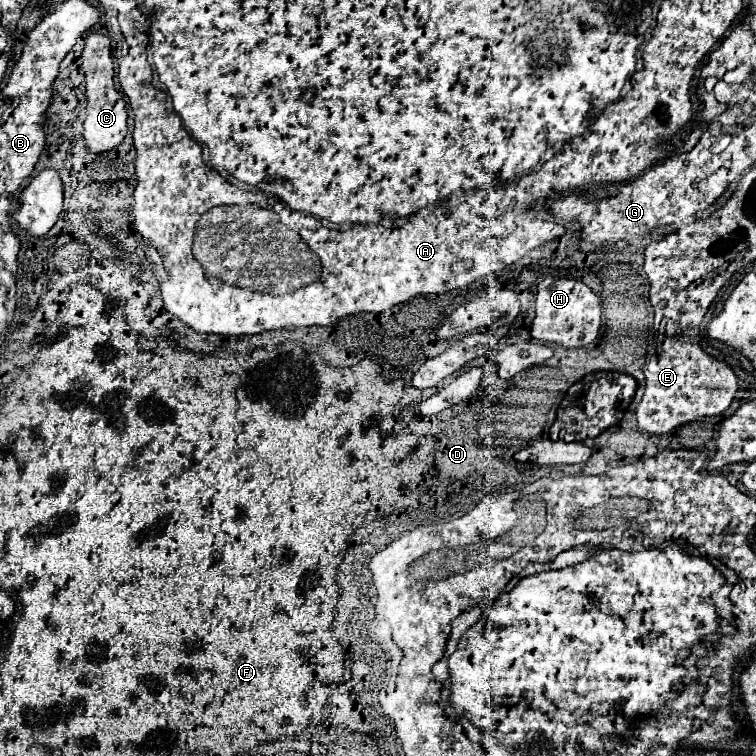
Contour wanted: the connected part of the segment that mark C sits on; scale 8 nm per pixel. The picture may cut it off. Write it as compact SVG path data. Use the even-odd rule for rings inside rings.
M90 32L86 36L86 46L82 50L82 70L86 76L86 120L84 120L84 140L90 154L104 154L122 144L128 130L128 112L122 94L114 86L114 66L110 54L110 40L104 34Z

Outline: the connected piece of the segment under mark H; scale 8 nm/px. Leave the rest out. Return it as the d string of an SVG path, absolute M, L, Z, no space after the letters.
M548 276L538 284L536 318L530 326L530 336L542 344L560 344L564 348L580 348L594 342L600 334L602 310L600 298L580 280Z

